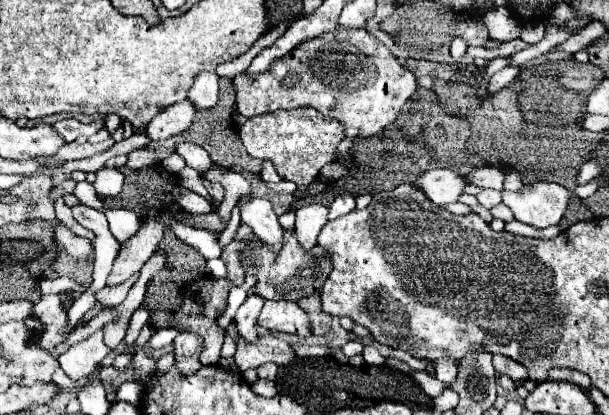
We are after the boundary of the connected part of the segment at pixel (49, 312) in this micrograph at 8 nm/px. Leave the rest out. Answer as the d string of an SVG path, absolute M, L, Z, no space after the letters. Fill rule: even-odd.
M57 294L43 296L33 306L33 314L45 324L45 332L39 340L39 346L43 346L45 350L55 344L65 342L69 338L69 334L73 332L73 326L69 326L65 304L63 304L61 296L57 296Z

